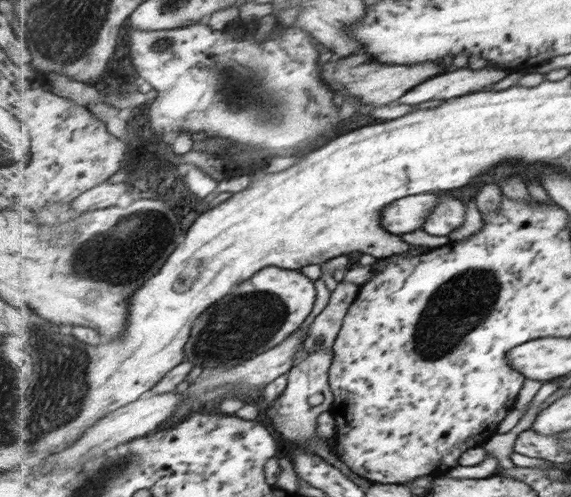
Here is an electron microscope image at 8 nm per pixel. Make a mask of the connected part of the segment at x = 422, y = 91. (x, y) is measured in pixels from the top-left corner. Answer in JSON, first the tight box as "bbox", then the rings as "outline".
{"bbox":[398,70,511,106],"outline":[[[457,70],[449,74],[440,74],[428,81],[418,84],[415,89],[409,90],[398,100],[398,104],[415,106],[429,100],[443,100],[457,98],[457,96],[476,93],[485,86],[491,86],[499,80],[503,80],[511,70]]]}

